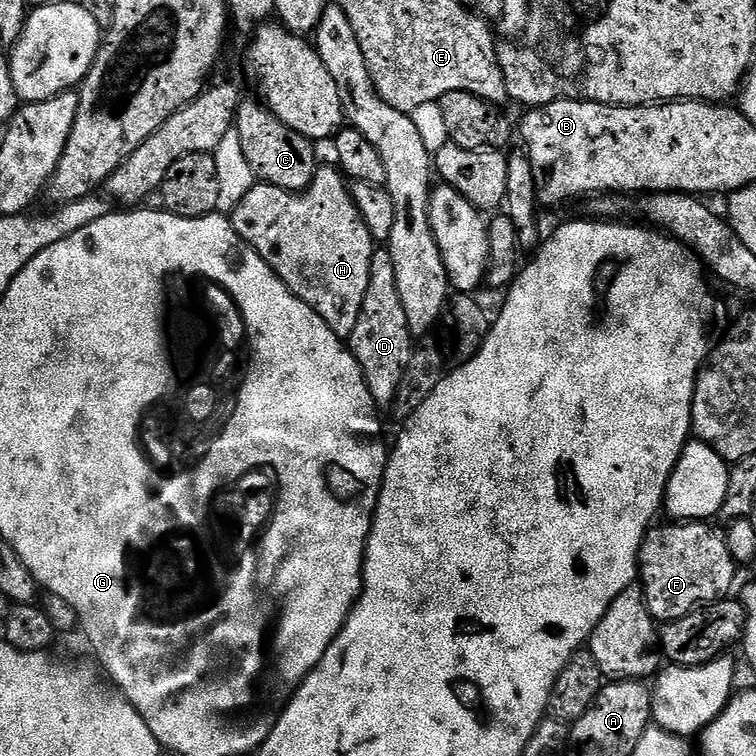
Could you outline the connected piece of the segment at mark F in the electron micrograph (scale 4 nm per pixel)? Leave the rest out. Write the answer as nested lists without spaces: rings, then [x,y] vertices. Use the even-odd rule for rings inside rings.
[[[699,520],[667,523],[657,523],[644,535],[638,565],[638,580],[644,589],[644,601],[652,619],[657,622],[677,620],[705,604],[725,599],[731,593],[728,591],[738,571],[723,531],[715,532],[711,523]]]

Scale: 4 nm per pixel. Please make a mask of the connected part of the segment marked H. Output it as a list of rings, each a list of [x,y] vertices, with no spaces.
[[[317,167],[311,186],[303,192],[289,195],[281,204],[282,193],[278,186],[263,182],[253,184],[246,198],[242,198],[242,202],[238,202],[236,209],[230,213],[230,219],[233,230],[271,266],[276,277],[301,302],[310,306],[310,310],[318,313],[336,336],[348,338],[358,322],[358,314],[366,298],[366,286],[370,286],[374,241],[356,203],[352,201],[344,173],[339,167],[331,167]]]

